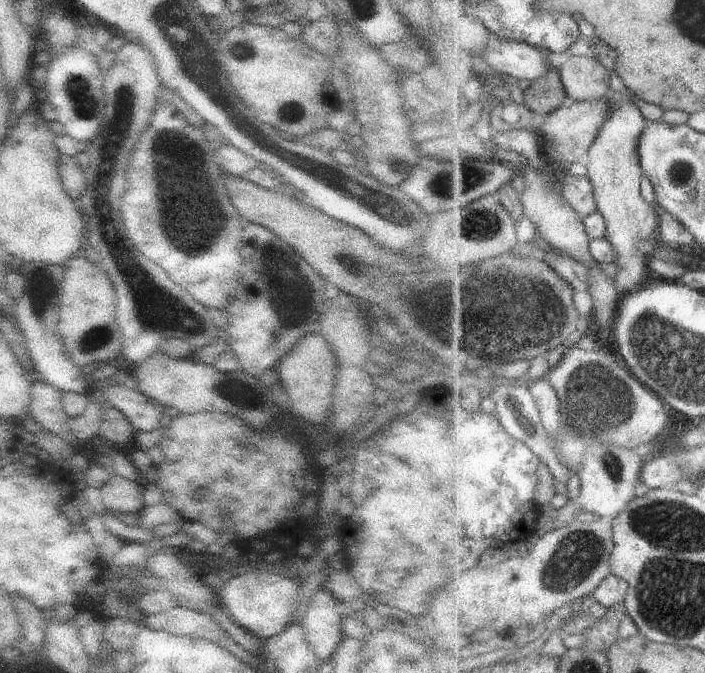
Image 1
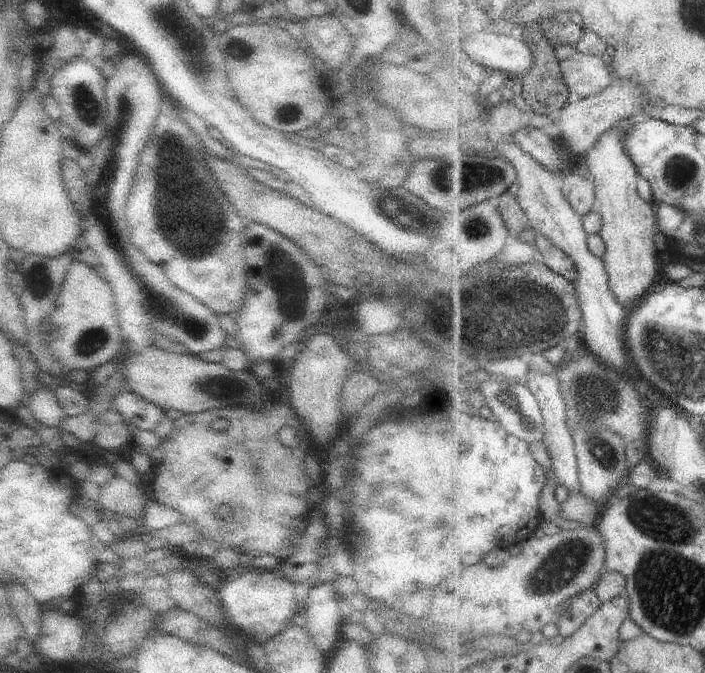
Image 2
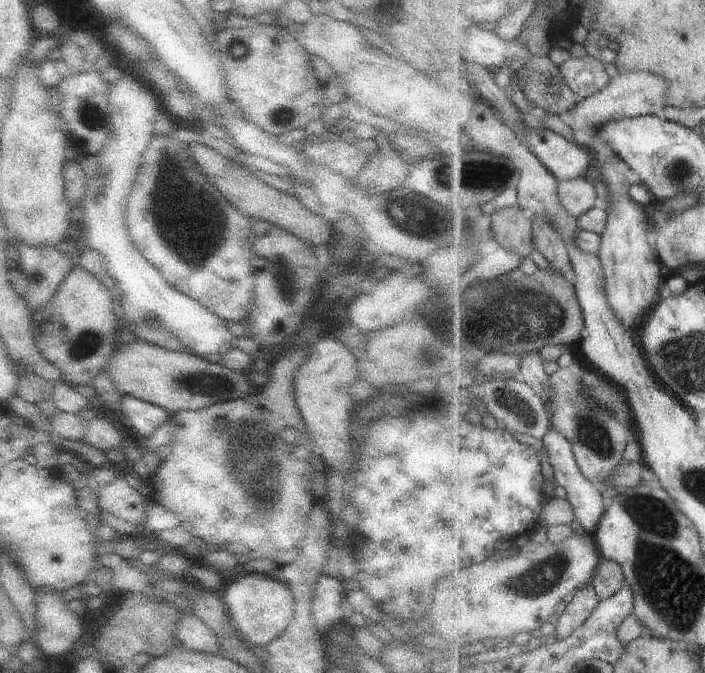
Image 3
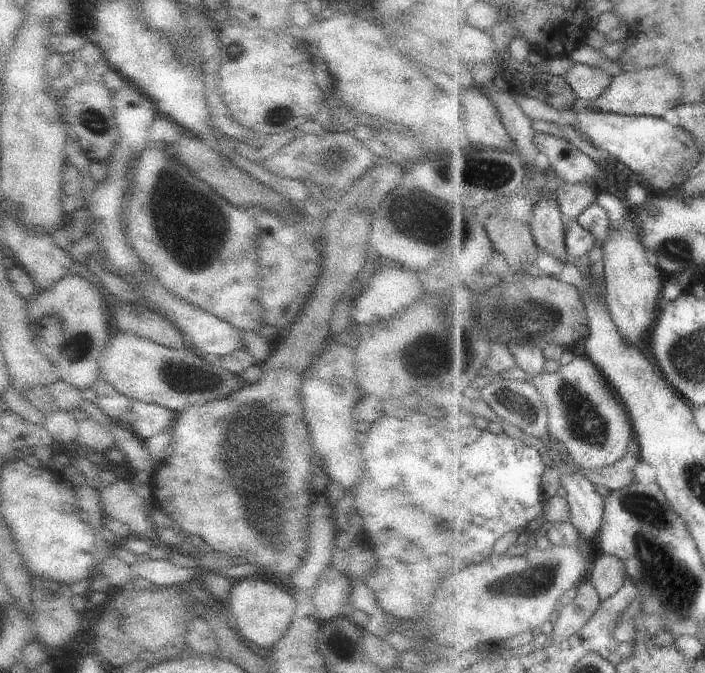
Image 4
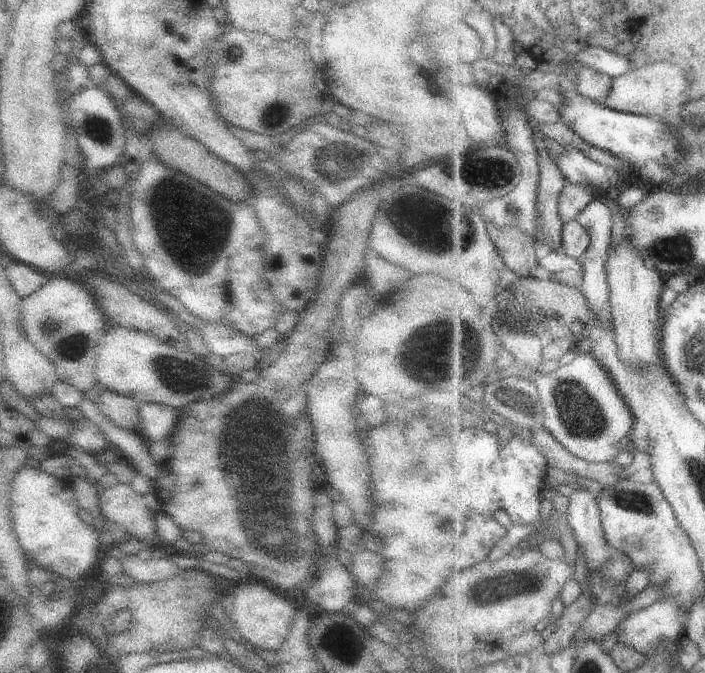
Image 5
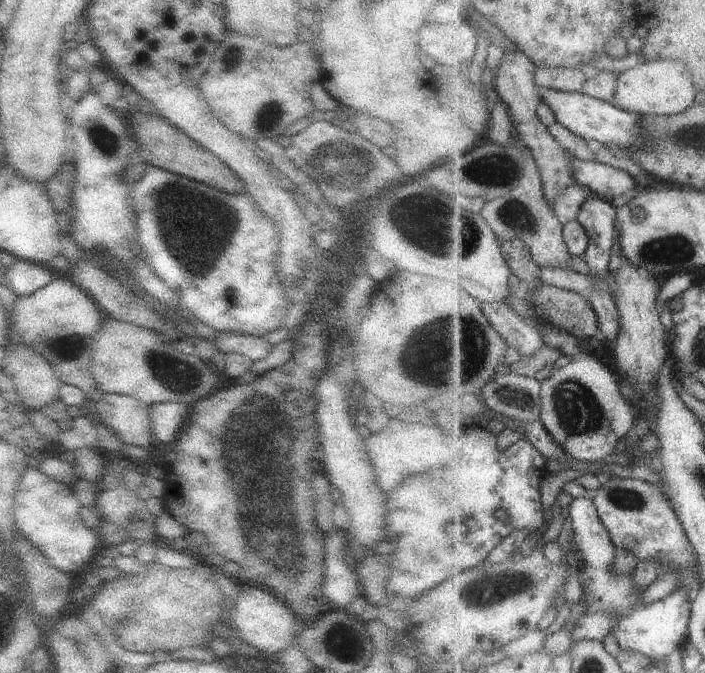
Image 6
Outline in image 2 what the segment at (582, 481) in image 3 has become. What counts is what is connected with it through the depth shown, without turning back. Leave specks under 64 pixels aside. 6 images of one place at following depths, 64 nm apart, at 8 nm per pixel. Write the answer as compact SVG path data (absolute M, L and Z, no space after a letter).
M529 370L529 374L527 374L525 380L527 380L525 384L536 394L540 407L542 408L546 428L543 442L547 448L547 454L555 479L568 490L576 490L583 494L578 473L576 444L566 425L566 400L560 390L558 378L545 374L533 374L533 372Z

